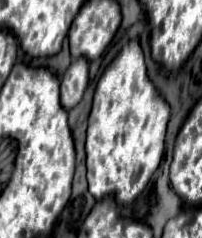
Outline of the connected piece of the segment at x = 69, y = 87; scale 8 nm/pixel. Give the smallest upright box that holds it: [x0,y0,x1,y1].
[61,56,89,110]

